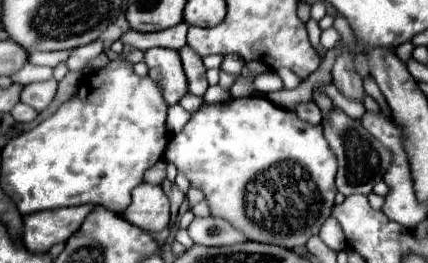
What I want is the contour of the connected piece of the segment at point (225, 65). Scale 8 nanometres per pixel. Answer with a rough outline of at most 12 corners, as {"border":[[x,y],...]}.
{"border":[[235,53],[224,55],[220,69],[240,77],[244,60]]}

